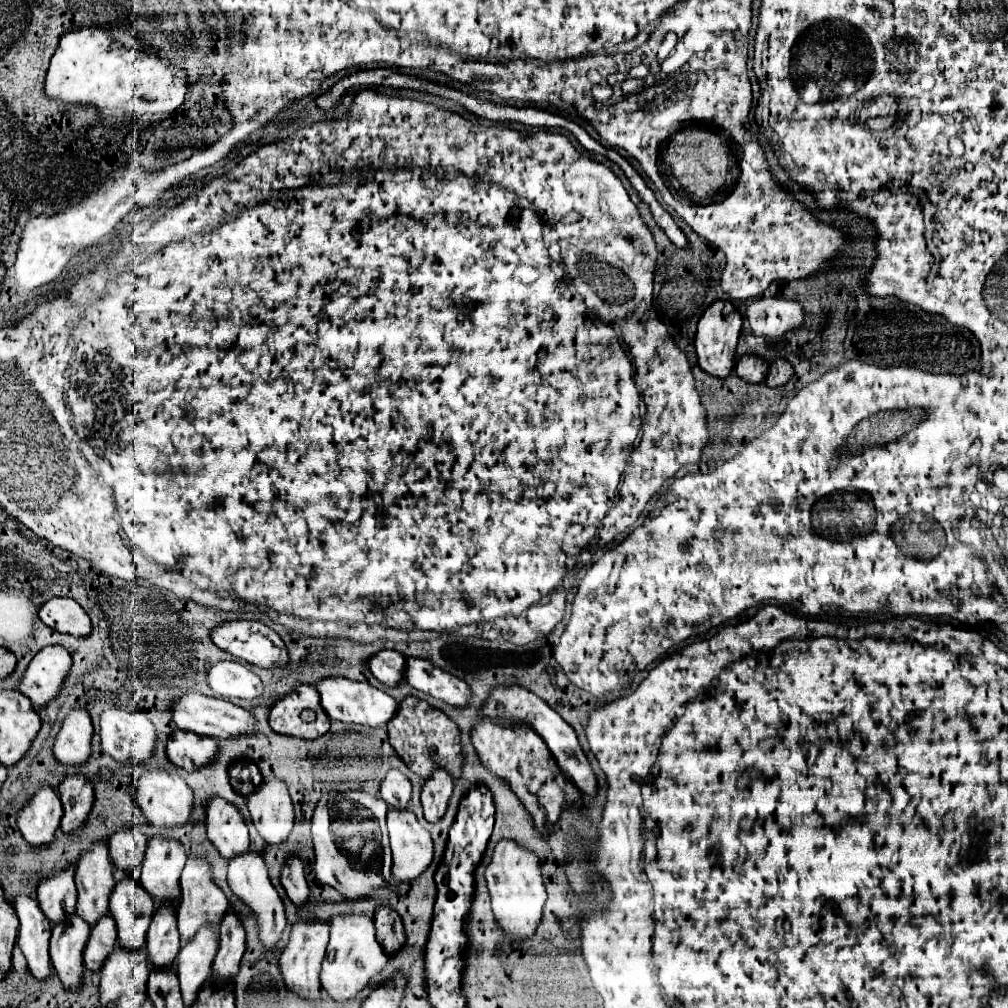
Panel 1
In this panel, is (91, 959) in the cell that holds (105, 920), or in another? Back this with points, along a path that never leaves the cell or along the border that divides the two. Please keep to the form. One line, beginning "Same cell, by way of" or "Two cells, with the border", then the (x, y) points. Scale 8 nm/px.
Same cell, by way of (95, 940)

